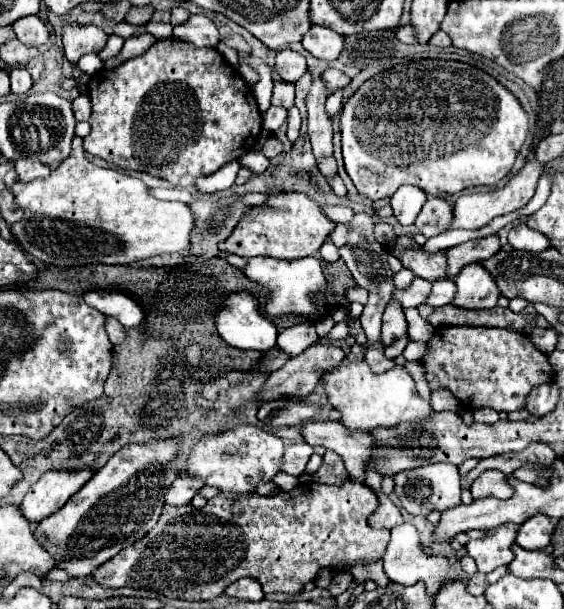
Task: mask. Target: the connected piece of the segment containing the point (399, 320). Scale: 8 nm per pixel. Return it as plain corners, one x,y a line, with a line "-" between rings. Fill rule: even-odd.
397,302
387,304
385,314
383,314
383,330
381,330
381,340
387,346
387,338
401,338
407,334
407,322
401,306

